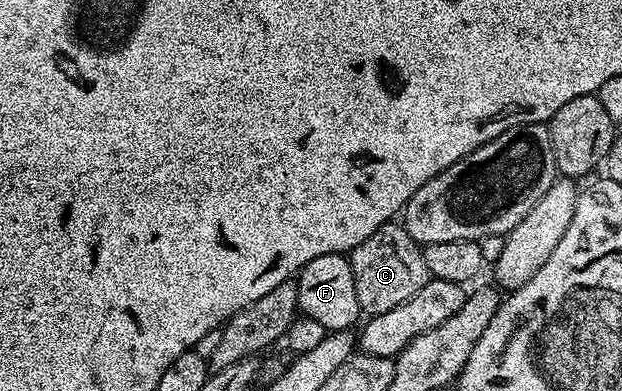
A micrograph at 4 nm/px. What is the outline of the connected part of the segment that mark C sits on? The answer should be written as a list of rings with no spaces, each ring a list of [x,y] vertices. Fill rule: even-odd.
[[[389,222],[374,230],[366,242],[362,242],[350,253],[354,290],[358,294],[360,311],[365,317],[386,314],[394,306],[402,306],[429,280],[428,267],[421,245],[410,238],[403,223]]]

